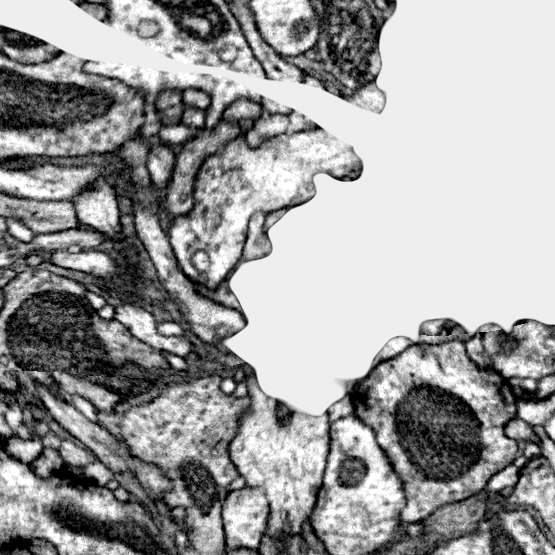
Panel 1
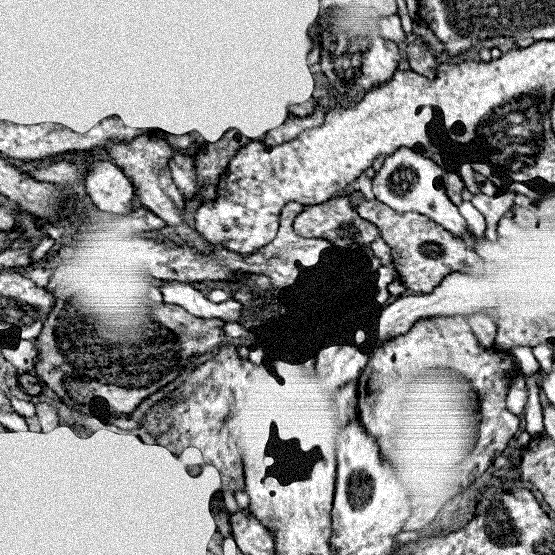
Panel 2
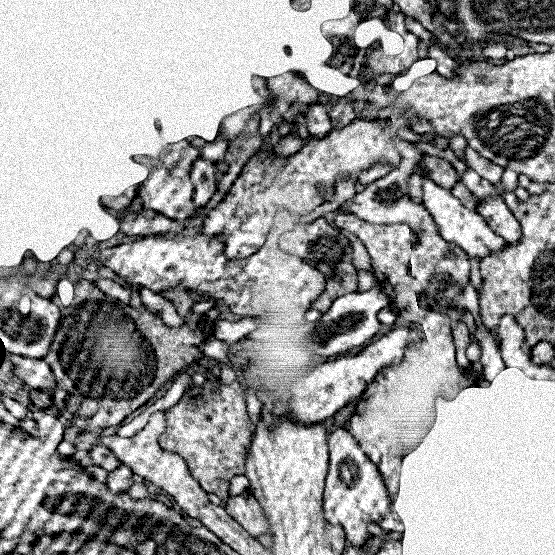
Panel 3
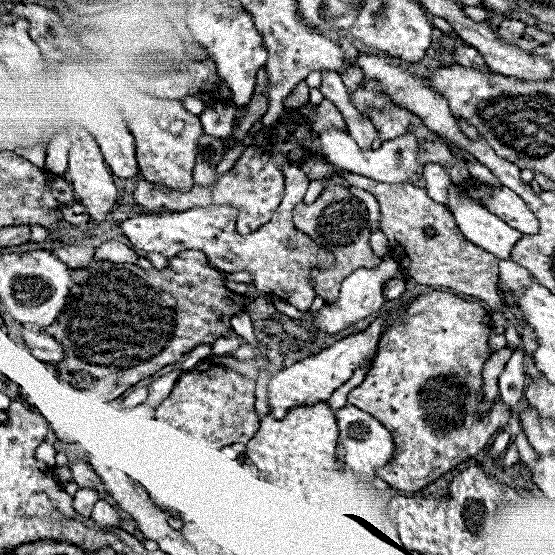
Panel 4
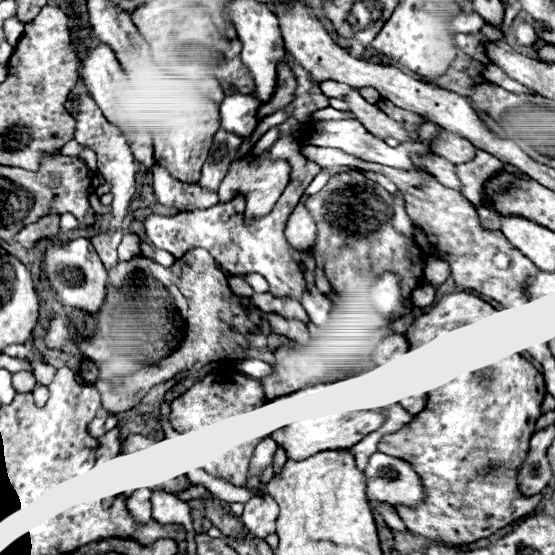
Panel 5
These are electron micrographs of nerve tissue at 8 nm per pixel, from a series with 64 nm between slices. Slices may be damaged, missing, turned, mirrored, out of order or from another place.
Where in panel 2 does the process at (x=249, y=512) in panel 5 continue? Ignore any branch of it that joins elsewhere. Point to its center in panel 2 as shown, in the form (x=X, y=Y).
(x=254, y=540)

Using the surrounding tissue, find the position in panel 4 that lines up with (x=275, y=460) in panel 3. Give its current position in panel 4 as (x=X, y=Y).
(x=280, y=426)

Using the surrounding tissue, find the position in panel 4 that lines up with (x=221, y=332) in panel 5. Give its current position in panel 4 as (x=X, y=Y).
(x=213, y=325)

